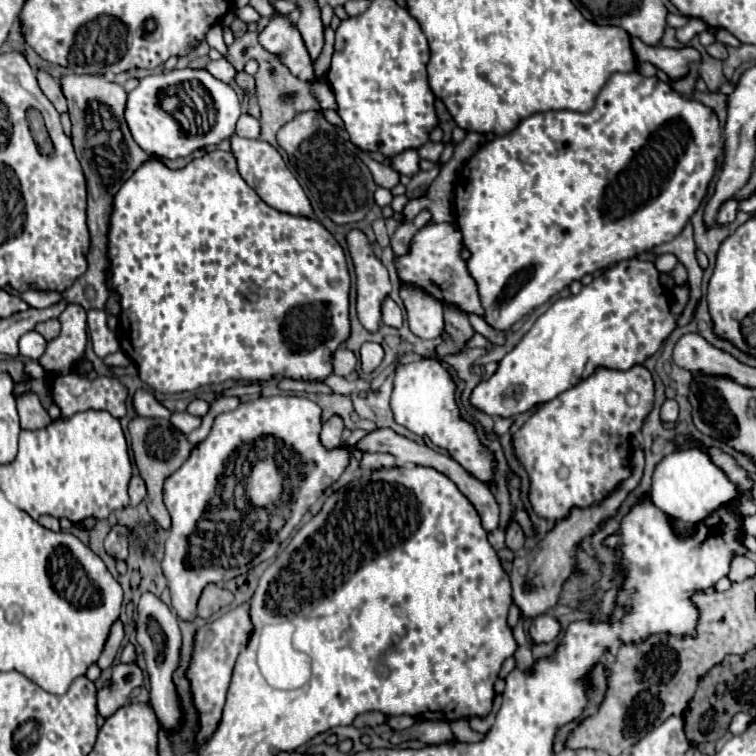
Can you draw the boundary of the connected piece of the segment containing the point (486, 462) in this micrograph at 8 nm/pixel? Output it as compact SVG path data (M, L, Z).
M422 358L418 362L402 364L396 368L394 392L392 392L392 412L398 424L406 426L418 436L428 436L434 446L450 452L450 456L464 466L474 478L488 482L492 478L492 460L488 452L480 446L474 428L458 416L458 406L454 400L454 384L450 374L438 358Z

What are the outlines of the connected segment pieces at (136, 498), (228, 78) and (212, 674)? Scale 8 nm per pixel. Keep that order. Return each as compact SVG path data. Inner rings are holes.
M132 476L130 486L128 486L128 494L130 494L130 506L138 506L146 498L146 484L140 476Z
M220 58L220 60L216 60L216 62L210 62L210 64L206 66L206 70L208 70L212 76L216 76L218 80L222 80L222 82L232 82L234 76L236 76L234 66L232 66L226 58Z
M238 606L234 612L226 612L222 618L216 618L204 626L200 626L194 634L194 650L190 658L190 666L186 670L186 678L190 680L190 694L192 704L198 712L198 732L196 732L196 748L200 748L218 728L218 722L222 718L226 692L232 680L232 670L238 654L248 646L248 640L252 636L252 620L248 616L246 606Z

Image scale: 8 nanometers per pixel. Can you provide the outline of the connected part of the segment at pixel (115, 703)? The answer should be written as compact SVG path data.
M118 664L112 672L112 684L98 692L98 712L102 718L110 718L122 706L128 704L134 686L142 684L142 670L138 664Z

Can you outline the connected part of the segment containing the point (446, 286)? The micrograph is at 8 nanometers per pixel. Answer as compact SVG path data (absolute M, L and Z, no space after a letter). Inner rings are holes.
M456 222L446 224L426 224L418 230L412 242L412 250L408 256L394 258L398 276L402 282L410 282L422 290L426 290L430 296L438 298L440 302L454 304L464 312L476 312L482 316L482 306L478 300L476 284L468 274L466 262L460 258L462 248L462 234Z

